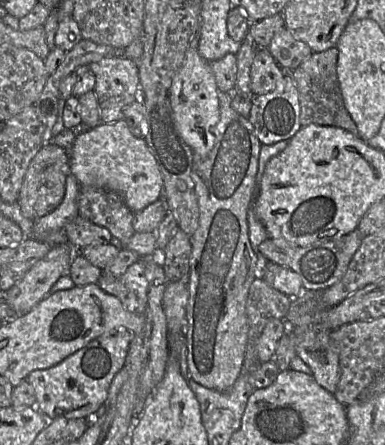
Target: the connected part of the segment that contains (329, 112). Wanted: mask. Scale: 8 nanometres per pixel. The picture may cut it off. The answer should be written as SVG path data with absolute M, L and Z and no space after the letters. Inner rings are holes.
M331 47L313 52L303 61L291 76L298 90L300 103L300 123L302 127L310 124L337 126L361 137L358 127L345 107L337 76L338 49Z

